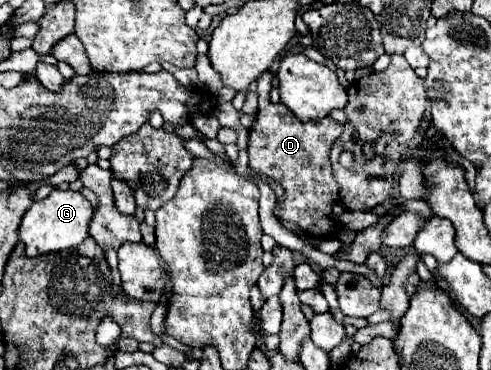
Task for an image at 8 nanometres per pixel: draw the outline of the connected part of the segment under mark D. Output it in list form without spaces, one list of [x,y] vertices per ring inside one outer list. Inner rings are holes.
[[[263,73],[257,79],[259,91],[259,113],[249,131],[249,165],[273,179],[277,179],[283,189],[285,197],[283,203],[277,207],[277,217],[297,223],[303,231],[317,237],[327,237],[331,229],[337,225],[339,215],[345,211],[339,197],[339,185],[331,177],[331,163],[329,163],[329,149],[333,141],[341,135],[341,123],[333,121],[331,117],[323,117],[321,121],[295,121],[289,109],[281,103],[269,101],[271,91],[271,73]],[[287,115],[293,121],[283,121]]]

